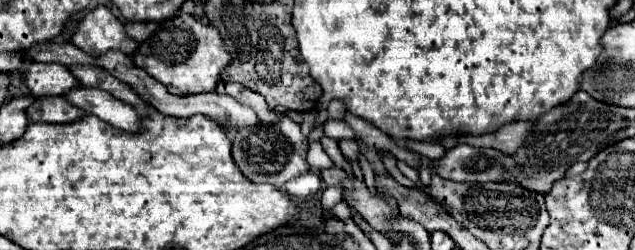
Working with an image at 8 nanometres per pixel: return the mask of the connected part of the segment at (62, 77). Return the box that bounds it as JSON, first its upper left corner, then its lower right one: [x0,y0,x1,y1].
[23,63,77,97]

